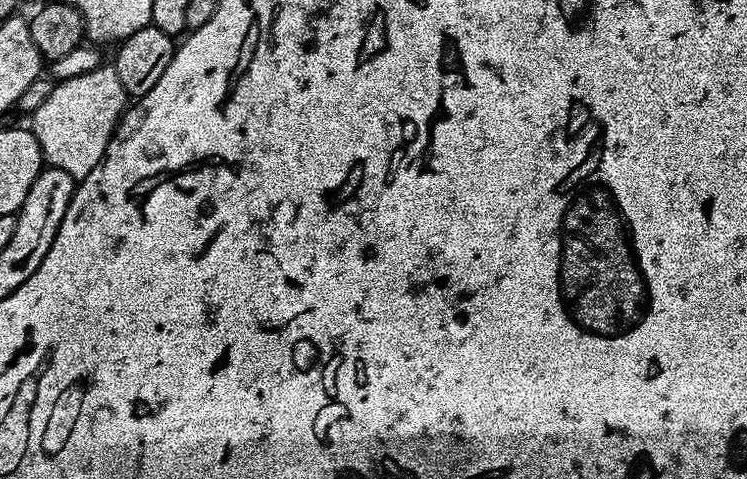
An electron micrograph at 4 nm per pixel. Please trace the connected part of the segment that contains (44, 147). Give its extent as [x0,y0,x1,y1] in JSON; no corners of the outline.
[30,66,130,182]

